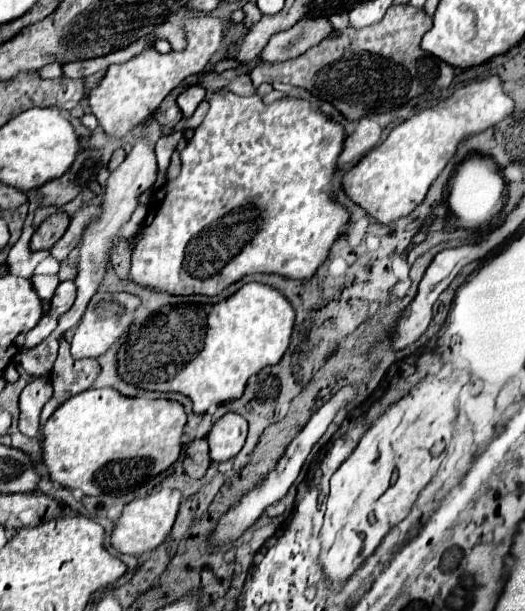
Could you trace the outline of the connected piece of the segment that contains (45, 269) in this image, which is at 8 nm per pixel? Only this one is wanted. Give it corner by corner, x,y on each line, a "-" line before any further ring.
46,257
38,269
34,271
34,275
56,275
58,273
58,261
52,259
52,257

